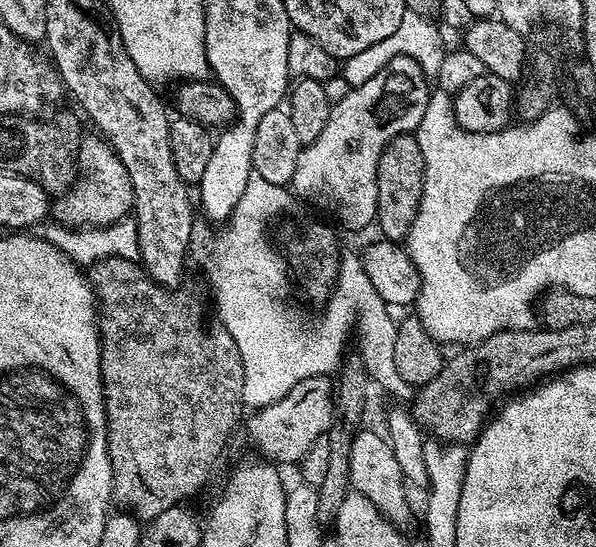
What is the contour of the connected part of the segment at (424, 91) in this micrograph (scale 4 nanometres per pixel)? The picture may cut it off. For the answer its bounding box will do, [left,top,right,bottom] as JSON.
[290,54,430,232]

